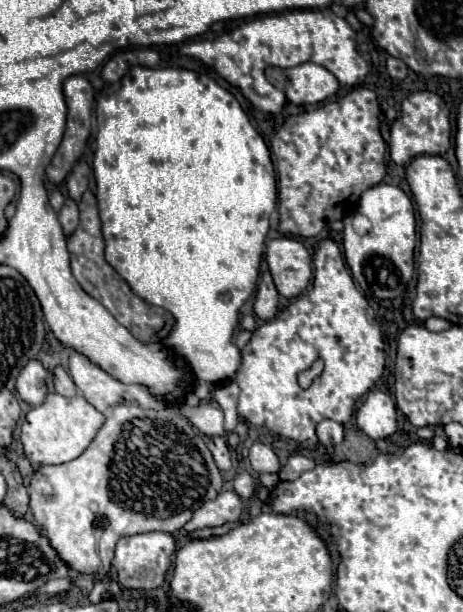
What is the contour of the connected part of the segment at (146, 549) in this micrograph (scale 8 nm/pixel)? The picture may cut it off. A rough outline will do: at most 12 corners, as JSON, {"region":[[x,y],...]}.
{"region":[[170,533],[122,537],[112,565],[126,589],[156,589],[176,541]]}

